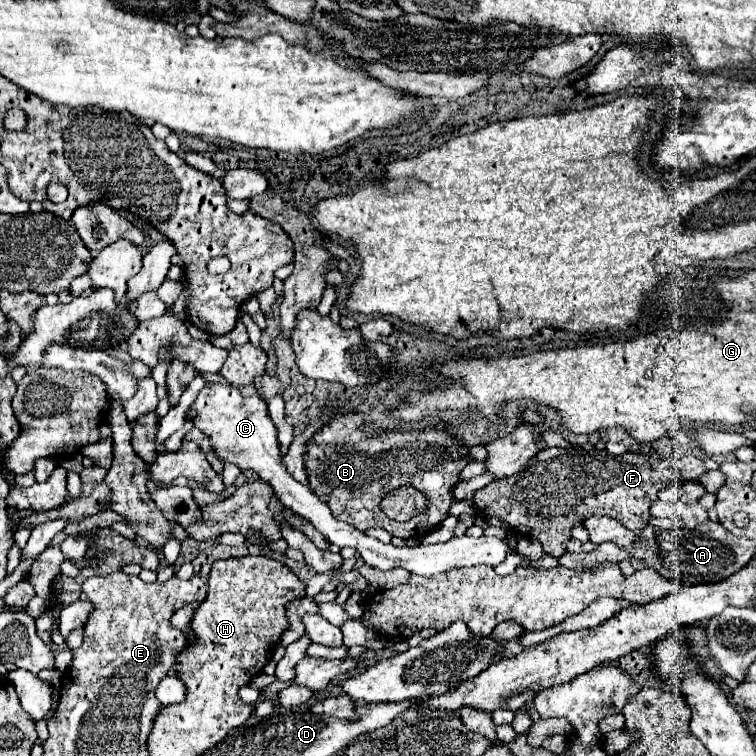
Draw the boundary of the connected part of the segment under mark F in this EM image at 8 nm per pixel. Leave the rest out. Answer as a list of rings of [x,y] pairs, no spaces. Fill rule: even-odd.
[[[544,448],[522,472],[490,482],[478,490],[472,500],[480,514],[498,518],[518,534],[538,540],[546,554],[560,558],[572,538],[570,530],[574,524],[590,516],[612,516],[628,530],[646,528],[652,518],[650,504],[656,500],[656,494],[666,488],[666,484],[674,478],[694,480],[704,472],[704,462],[694,456],[672,460],[638,452],[612,456],[606,450],[596,448]]]

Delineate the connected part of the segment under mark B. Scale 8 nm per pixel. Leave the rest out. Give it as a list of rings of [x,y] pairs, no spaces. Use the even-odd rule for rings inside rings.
[[[358,412],[338,414],[328,426],[324,426],[320,432],[316,432],[314,438],[310,440],[310,444],[306,446],[306,470],[308,470],[308,478],[310,478],[310,488],[316,492],[316,496],[320,496],[320,500],[324,500],[330,506],[336,520],[348,522],[350,526],[354,526],[362,532],[366,532],[368,528],[384,528],[392,536],[398,536],[404,540],[412,538],[412,536],[420,538],[424,532],[430,532],[434,526],[438,526],[448,516],[450,506],[454,504],[452,492],[454,492],[456,484],[460,482],[462,468],[468,462],[470,462],[468,448],[456,446],[454,440],[450,438],[450,434],[444,430],[444,426],[422,430],[422,432],[392,430],[392,432],[382,432],[376,436],[366,436],[362,432]],[[400,486],[412,486],[412,488],[420,490],[428,500],[426,510],[408,522],[394,522],[378,508],[384,494],[388,494],[390,490],[400,488]]]

